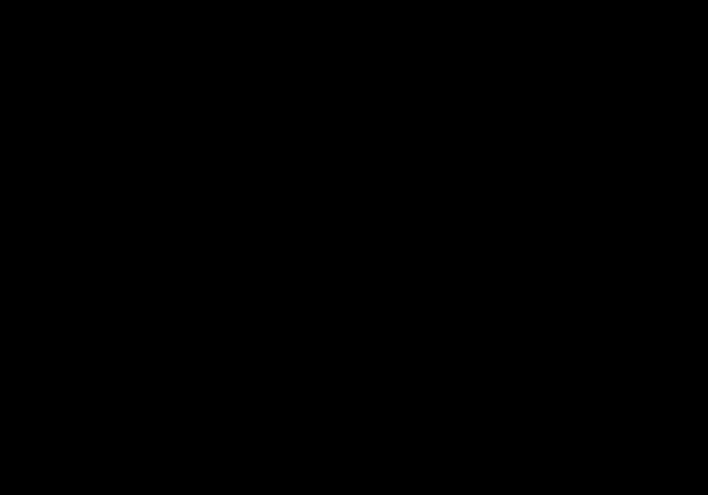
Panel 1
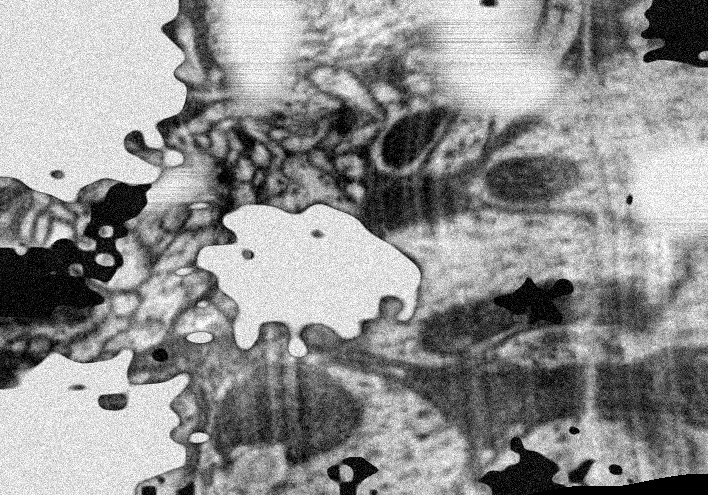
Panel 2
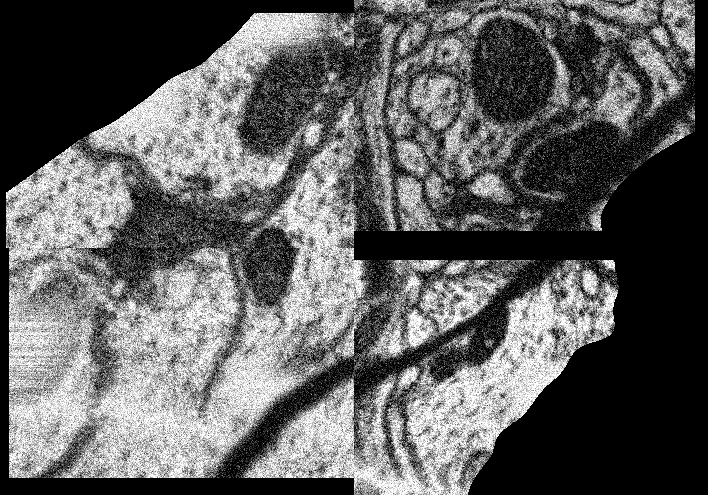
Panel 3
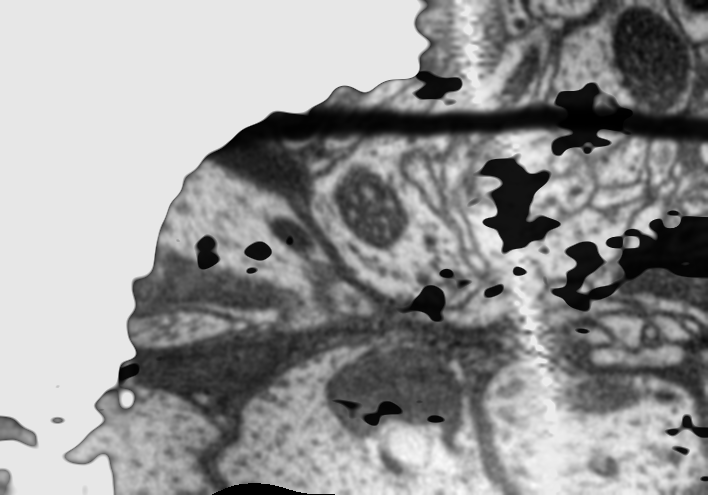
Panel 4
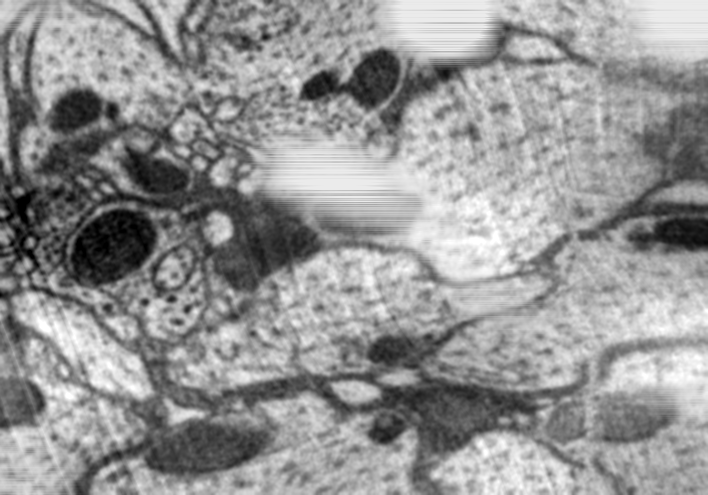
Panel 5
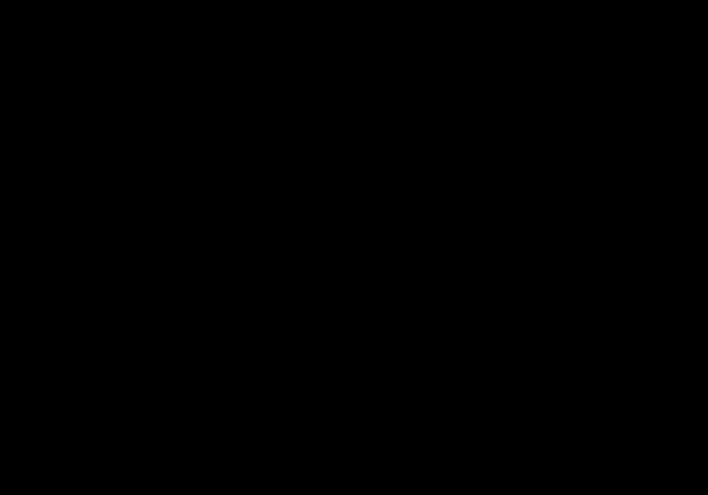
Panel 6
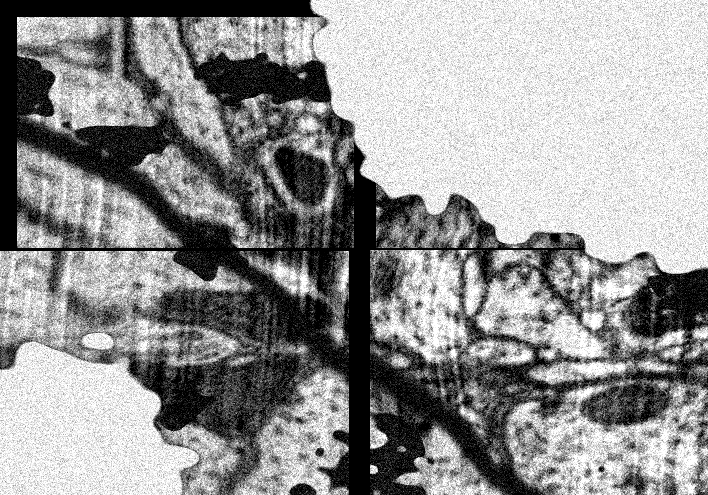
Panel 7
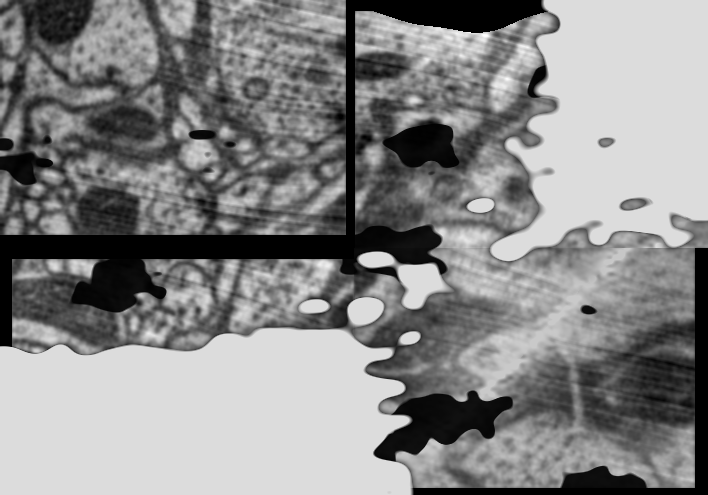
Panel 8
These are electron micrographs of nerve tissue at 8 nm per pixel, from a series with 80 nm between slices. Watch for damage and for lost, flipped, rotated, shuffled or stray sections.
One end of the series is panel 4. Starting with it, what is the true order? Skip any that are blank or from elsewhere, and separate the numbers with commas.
4, 2, 7, 8, 3, 5

